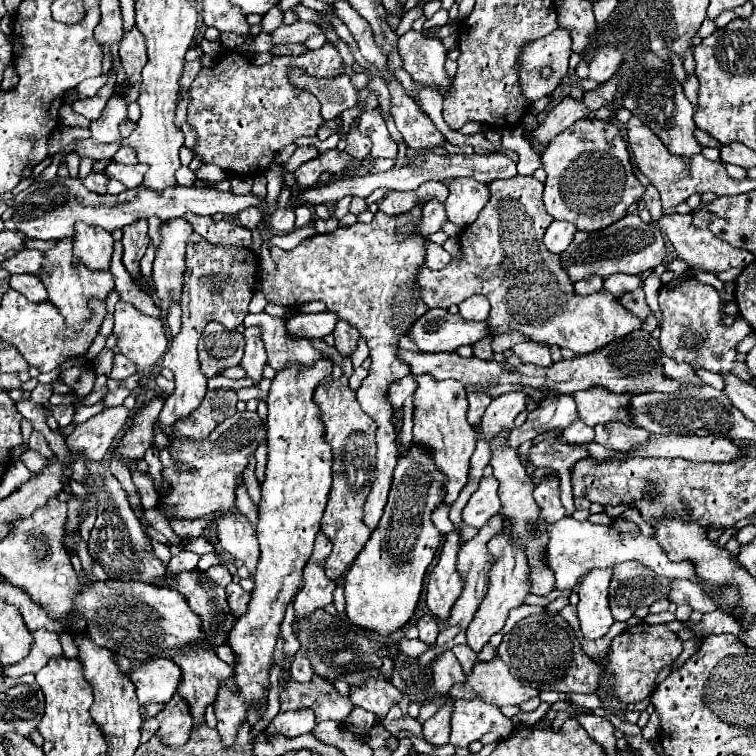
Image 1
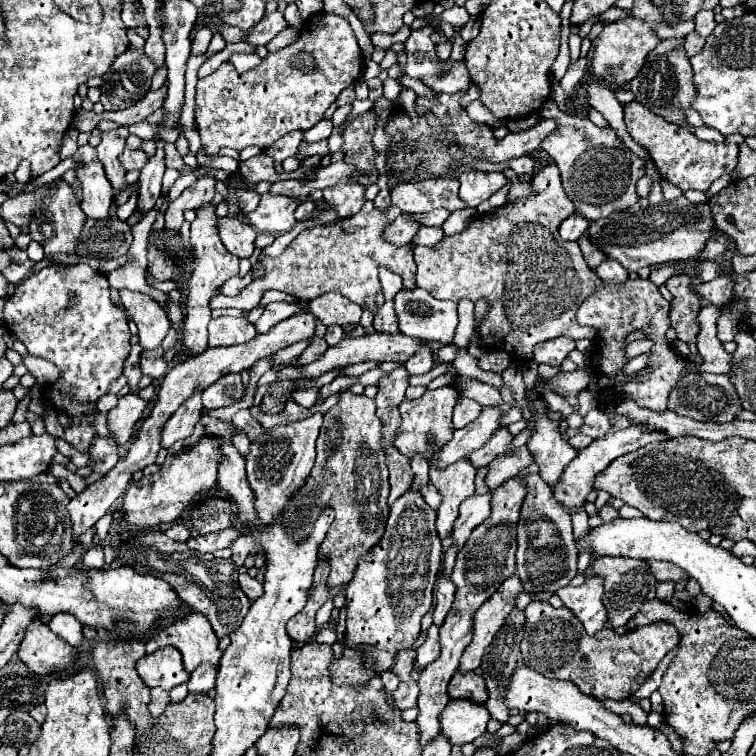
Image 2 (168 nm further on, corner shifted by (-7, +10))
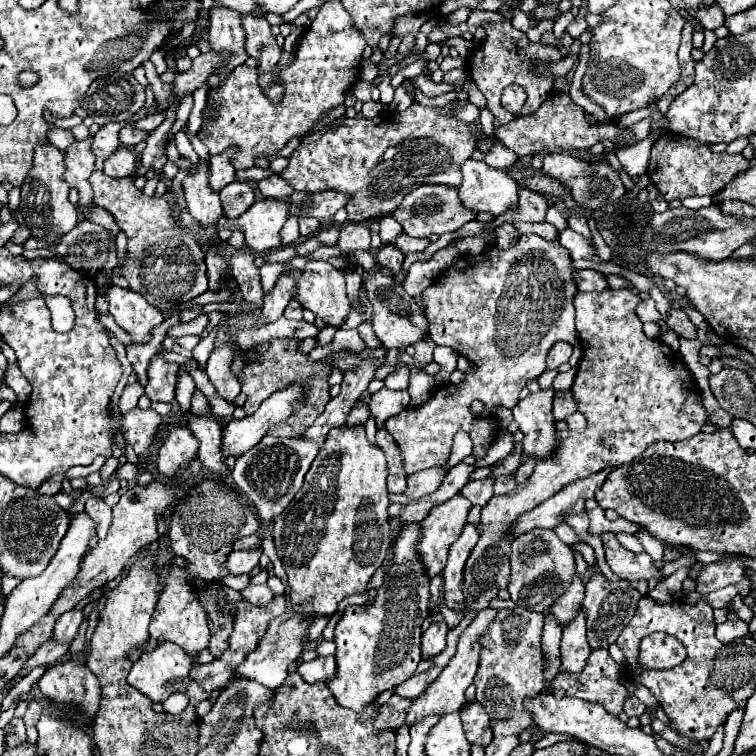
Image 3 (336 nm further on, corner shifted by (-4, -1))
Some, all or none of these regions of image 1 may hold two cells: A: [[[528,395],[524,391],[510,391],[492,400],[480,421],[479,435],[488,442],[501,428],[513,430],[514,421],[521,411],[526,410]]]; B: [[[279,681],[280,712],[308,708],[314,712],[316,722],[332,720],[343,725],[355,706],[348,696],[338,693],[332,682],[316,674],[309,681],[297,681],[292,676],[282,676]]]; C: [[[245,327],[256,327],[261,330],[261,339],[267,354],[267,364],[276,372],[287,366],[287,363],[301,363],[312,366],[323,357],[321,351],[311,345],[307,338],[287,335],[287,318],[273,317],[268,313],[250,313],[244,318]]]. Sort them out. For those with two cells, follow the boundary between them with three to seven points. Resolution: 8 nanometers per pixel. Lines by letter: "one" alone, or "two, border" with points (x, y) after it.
A: one
B: one
C: one

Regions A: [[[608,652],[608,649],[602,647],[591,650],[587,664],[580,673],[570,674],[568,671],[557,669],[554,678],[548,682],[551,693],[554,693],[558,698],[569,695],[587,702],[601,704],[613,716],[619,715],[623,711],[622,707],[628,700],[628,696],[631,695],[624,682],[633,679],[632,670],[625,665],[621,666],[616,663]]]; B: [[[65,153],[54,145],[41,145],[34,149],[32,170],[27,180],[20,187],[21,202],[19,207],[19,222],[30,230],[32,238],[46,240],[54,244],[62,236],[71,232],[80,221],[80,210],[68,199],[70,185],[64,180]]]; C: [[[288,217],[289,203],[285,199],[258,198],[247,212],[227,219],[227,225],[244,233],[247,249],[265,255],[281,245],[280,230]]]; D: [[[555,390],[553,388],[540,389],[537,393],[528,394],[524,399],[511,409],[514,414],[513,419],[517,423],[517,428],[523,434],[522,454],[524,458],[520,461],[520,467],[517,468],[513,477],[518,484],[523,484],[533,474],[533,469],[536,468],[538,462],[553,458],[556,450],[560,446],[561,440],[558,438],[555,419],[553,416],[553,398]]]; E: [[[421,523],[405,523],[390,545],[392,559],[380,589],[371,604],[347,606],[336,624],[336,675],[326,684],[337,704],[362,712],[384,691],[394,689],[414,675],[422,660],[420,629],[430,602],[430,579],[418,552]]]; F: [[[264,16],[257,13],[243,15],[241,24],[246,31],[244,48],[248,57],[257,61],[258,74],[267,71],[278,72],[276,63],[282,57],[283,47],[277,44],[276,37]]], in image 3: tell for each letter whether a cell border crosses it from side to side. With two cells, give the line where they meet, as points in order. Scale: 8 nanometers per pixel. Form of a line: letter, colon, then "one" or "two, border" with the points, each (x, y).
A: one
B: one
C: one
D: one
E: one
F: one

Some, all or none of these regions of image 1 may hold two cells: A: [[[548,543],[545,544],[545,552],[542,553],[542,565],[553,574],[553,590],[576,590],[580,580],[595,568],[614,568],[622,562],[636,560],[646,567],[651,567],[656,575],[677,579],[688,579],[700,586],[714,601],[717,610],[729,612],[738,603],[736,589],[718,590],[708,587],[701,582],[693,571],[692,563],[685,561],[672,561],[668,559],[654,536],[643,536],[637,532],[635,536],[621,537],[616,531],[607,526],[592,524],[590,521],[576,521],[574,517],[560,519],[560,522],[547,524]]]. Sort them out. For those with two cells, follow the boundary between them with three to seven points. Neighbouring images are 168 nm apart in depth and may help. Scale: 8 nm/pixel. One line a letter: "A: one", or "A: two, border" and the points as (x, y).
A: one

